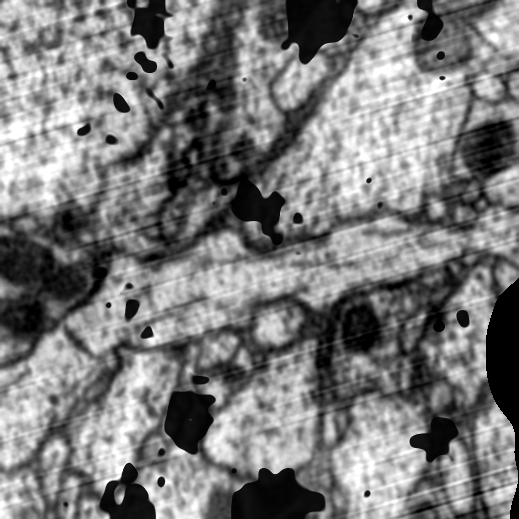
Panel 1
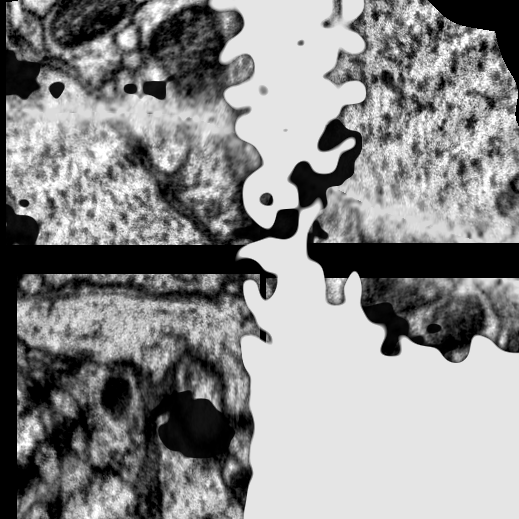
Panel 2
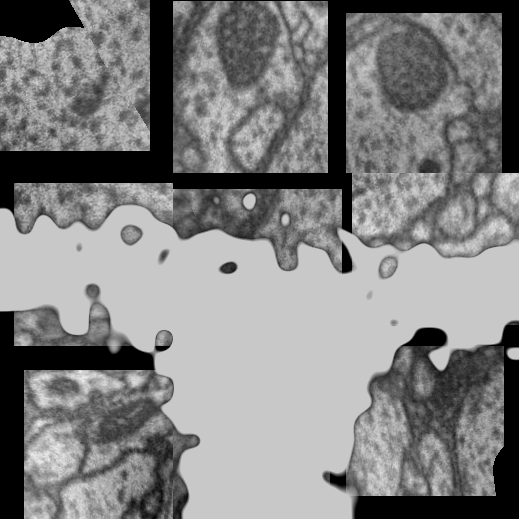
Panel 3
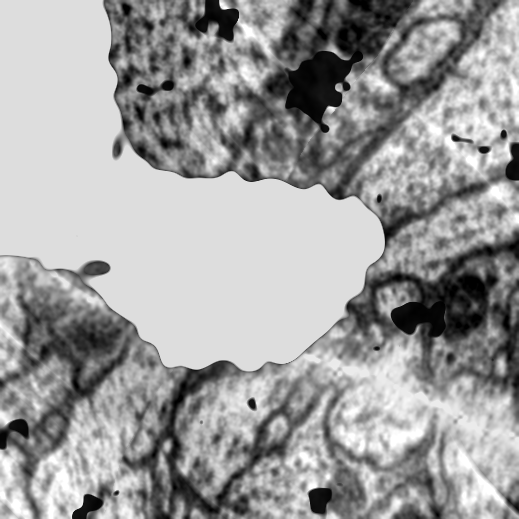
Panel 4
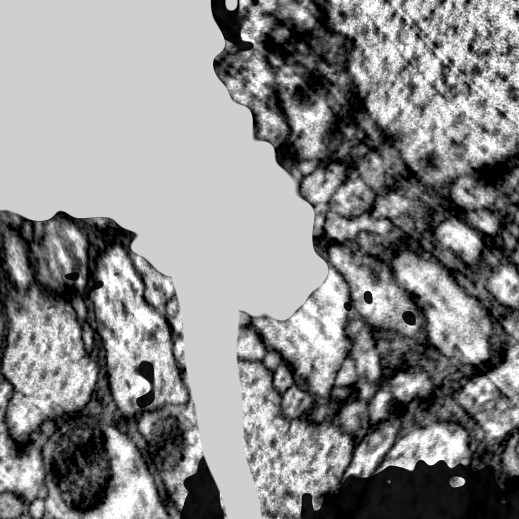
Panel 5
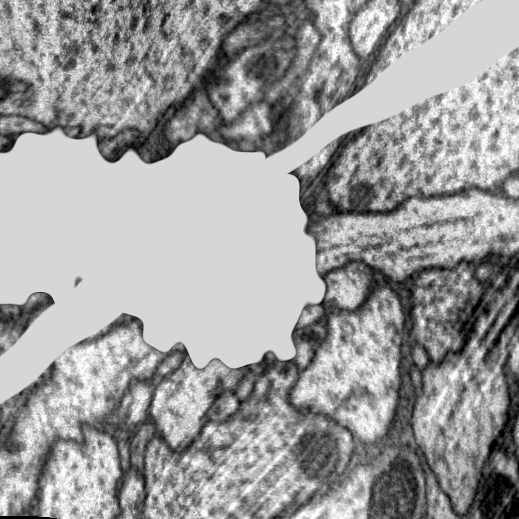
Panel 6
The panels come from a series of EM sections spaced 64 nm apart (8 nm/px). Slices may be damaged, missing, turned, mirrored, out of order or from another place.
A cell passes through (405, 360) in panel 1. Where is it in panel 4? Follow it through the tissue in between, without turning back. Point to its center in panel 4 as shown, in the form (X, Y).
(502, 364)

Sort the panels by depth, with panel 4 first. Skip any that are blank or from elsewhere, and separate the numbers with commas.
4, 1, 2, 6, 3, 5

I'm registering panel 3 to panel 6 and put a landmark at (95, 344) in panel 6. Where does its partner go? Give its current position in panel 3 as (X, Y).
(88, 482)

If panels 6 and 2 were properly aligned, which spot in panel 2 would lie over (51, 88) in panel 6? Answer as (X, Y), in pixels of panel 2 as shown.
(481, 190)

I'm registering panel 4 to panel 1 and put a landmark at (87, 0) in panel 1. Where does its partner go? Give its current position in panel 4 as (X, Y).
(152, 9)

